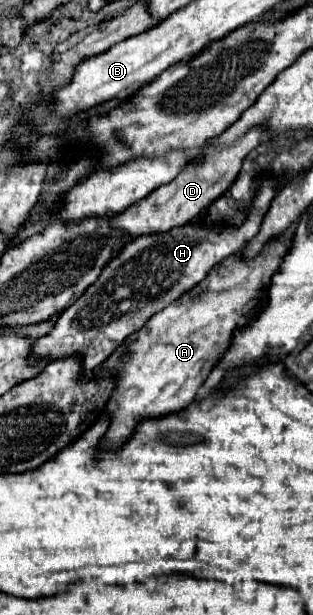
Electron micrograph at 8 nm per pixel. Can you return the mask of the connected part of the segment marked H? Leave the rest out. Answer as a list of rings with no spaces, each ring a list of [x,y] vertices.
[[[261,181],[257,201],[253,201],[253,209],[249,217],[245,217],[241,229],[209,233],[209,229],[201,229],[201,225],[193,225],[191,221],[189,225],[169,229],[169,233],[153,233],[153,237],[137,237],[137,241],[127,243],[125,249],[105,265],[99,279],[61,313],[53,331],[35,341],[33,357],[59,359],[81,355],[83,371],[99,367],[131,333],[141,329],[149,317],[191,291],[225,257],[239,253],[259,233],[261,221],[275,195],[277,185],[273,185],[273,181]]]

